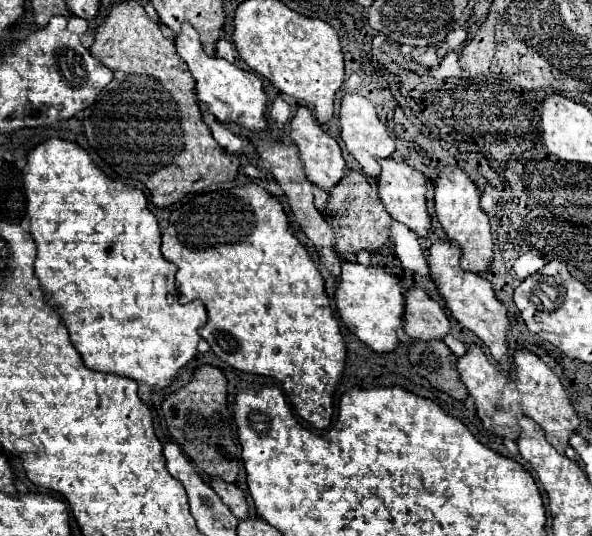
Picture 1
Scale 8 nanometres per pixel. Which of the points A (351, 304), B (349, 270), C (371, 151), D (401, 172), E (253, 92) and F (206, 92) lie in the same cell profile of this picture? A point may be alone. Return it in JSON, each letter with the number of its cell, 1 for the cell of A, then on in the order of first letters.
{"A":1,"B":1,"C":2,"D":3,"E":4,"F":4}

